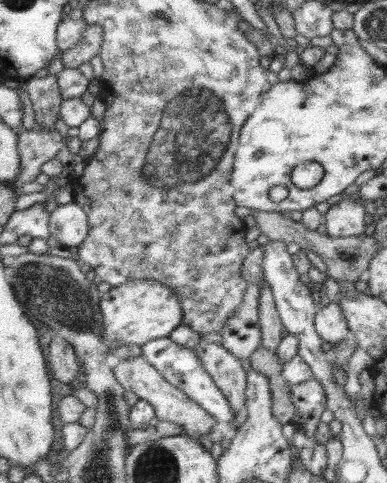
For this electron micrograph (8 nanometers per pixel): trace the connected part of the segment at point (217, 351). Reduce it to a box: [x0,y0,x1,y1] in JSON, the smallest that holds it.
[193,337,247,432]

